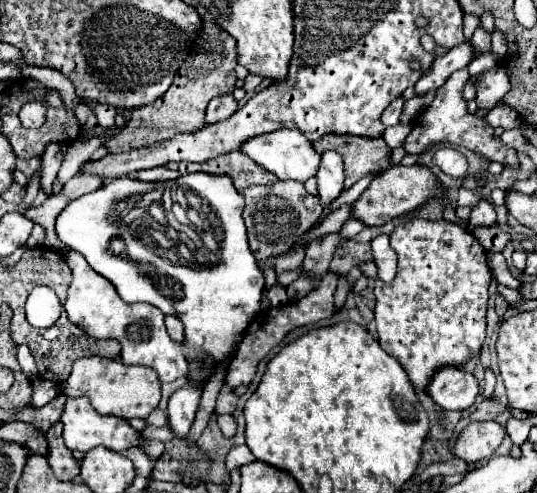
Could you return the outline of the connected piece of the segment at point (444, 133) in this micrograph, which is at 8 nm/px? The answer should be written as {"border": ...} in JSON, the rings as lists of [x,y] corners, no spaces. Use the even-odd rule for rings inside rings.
{"border":[[[462,69],[462,71],[456,71],[450,79],[436,91],[436,97],[434,101],[416,117],[416,123],[414,123],[414,129],[410,131],[410,135],[406,137],[404,141],[404,149],[408,153],[422,153],[430,143],[450,143],[454,147],[464,147],[464,149],[470,149],[478,155],[484,155],[486,159],[492,159],[492,161],[498,161],[502,163],[504,167],[516,167],[518,165],[518,159],[516,159],[516,151],[506,147],[498,137],[492,137],[494,135],[494,127],[488,125],[486,119],[480,119],[476,115],[470,115],[468,109],[466,109],[466,101],[460,93],[460,89],[464,89],[464,81],[468,81],[470,73],[468,69]],[[460,77],[460,83],[454,85],[454,79]]]}

